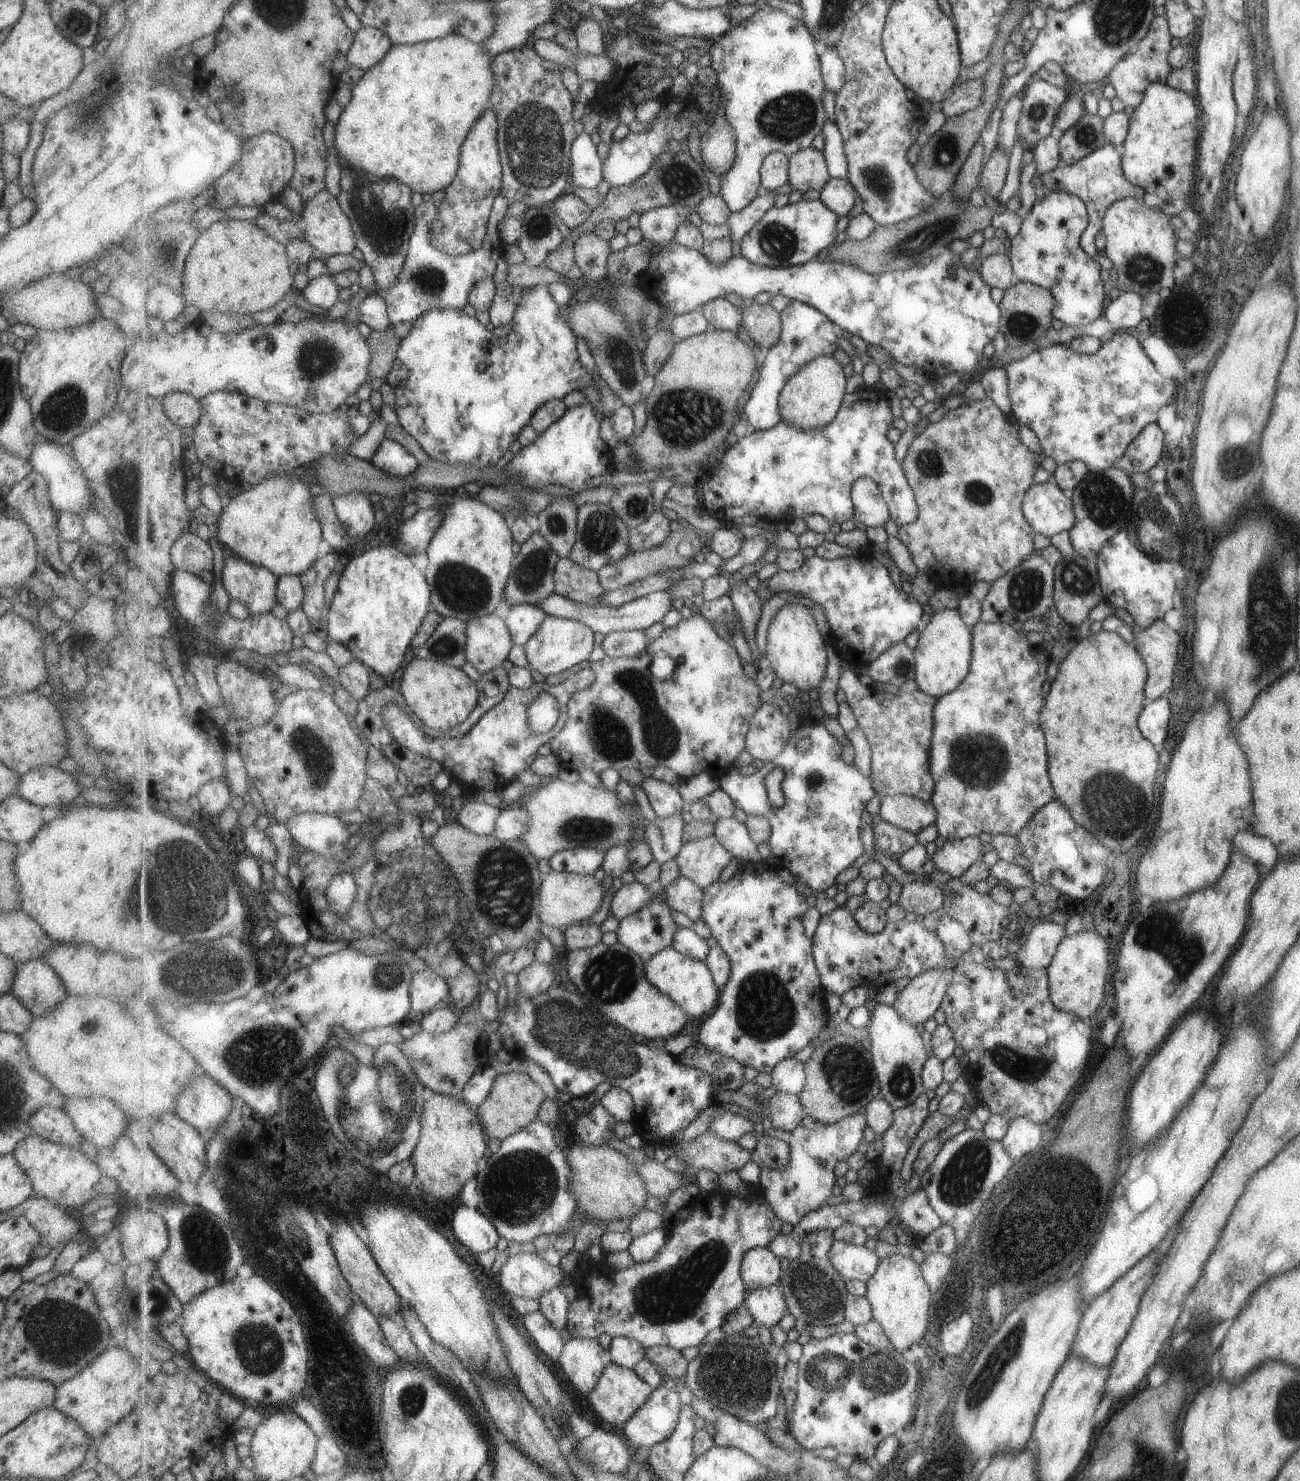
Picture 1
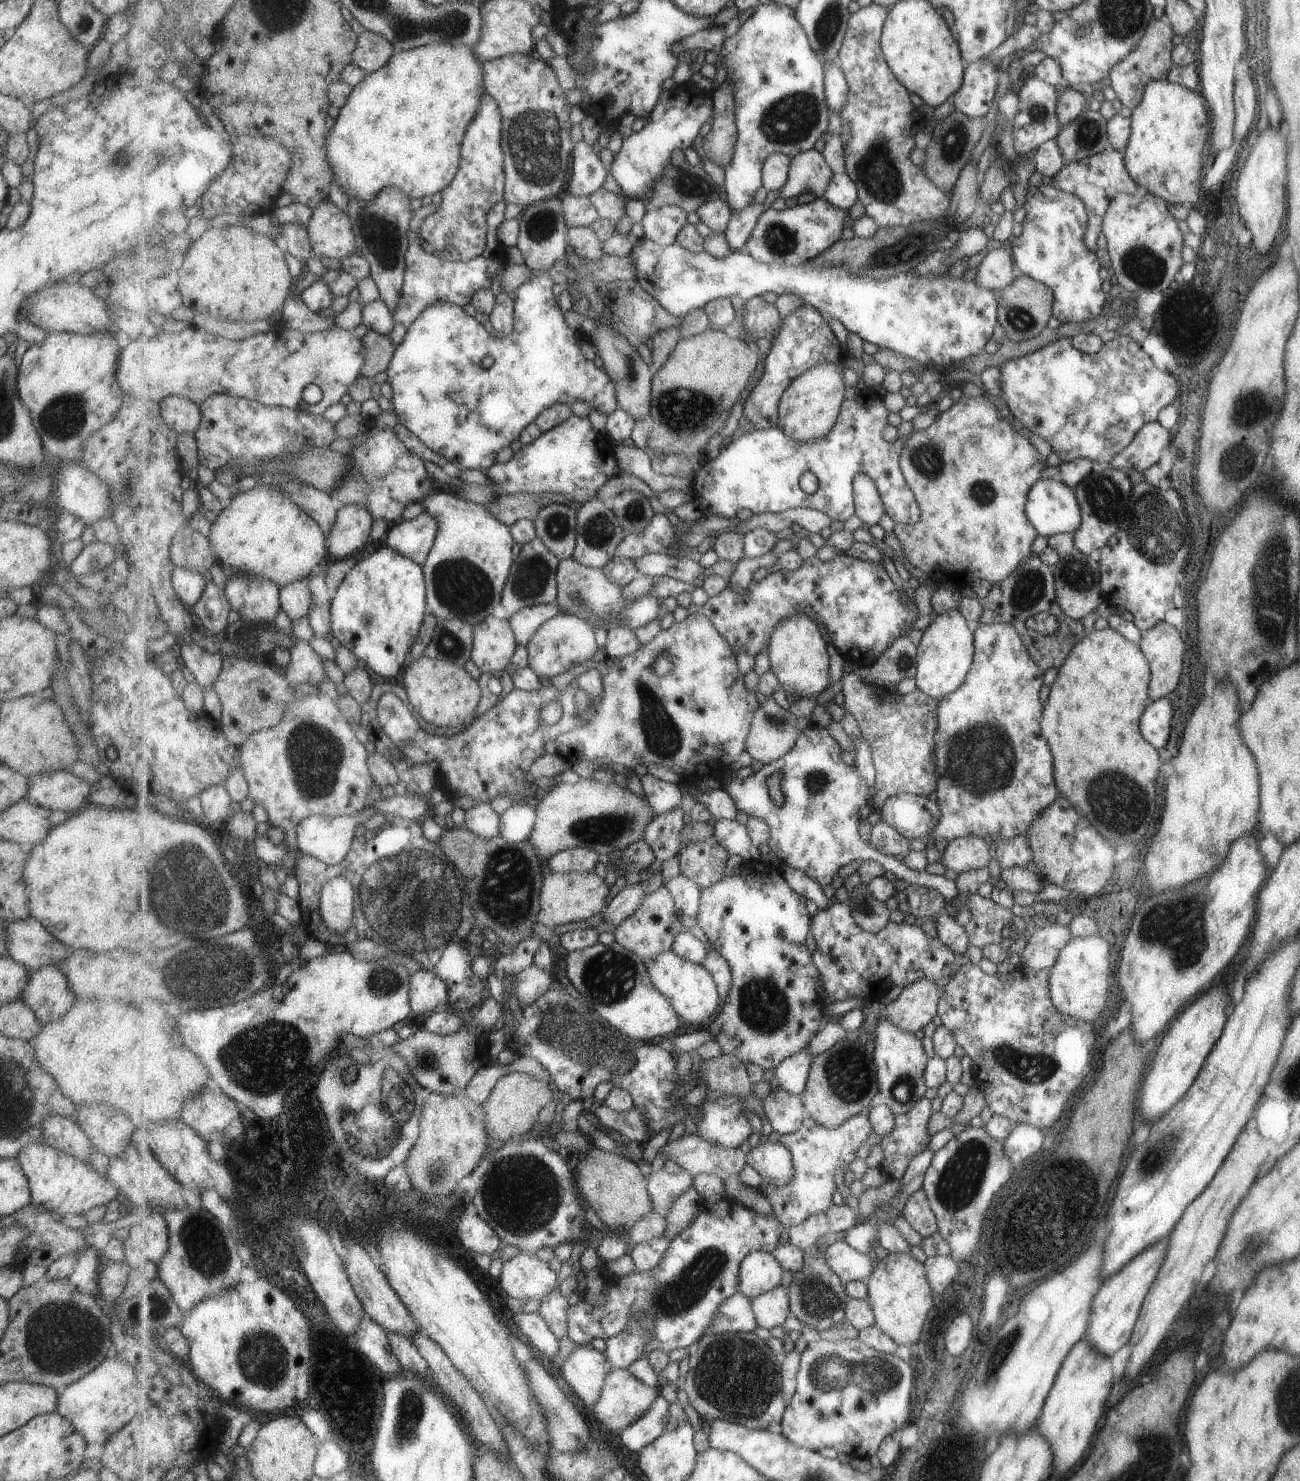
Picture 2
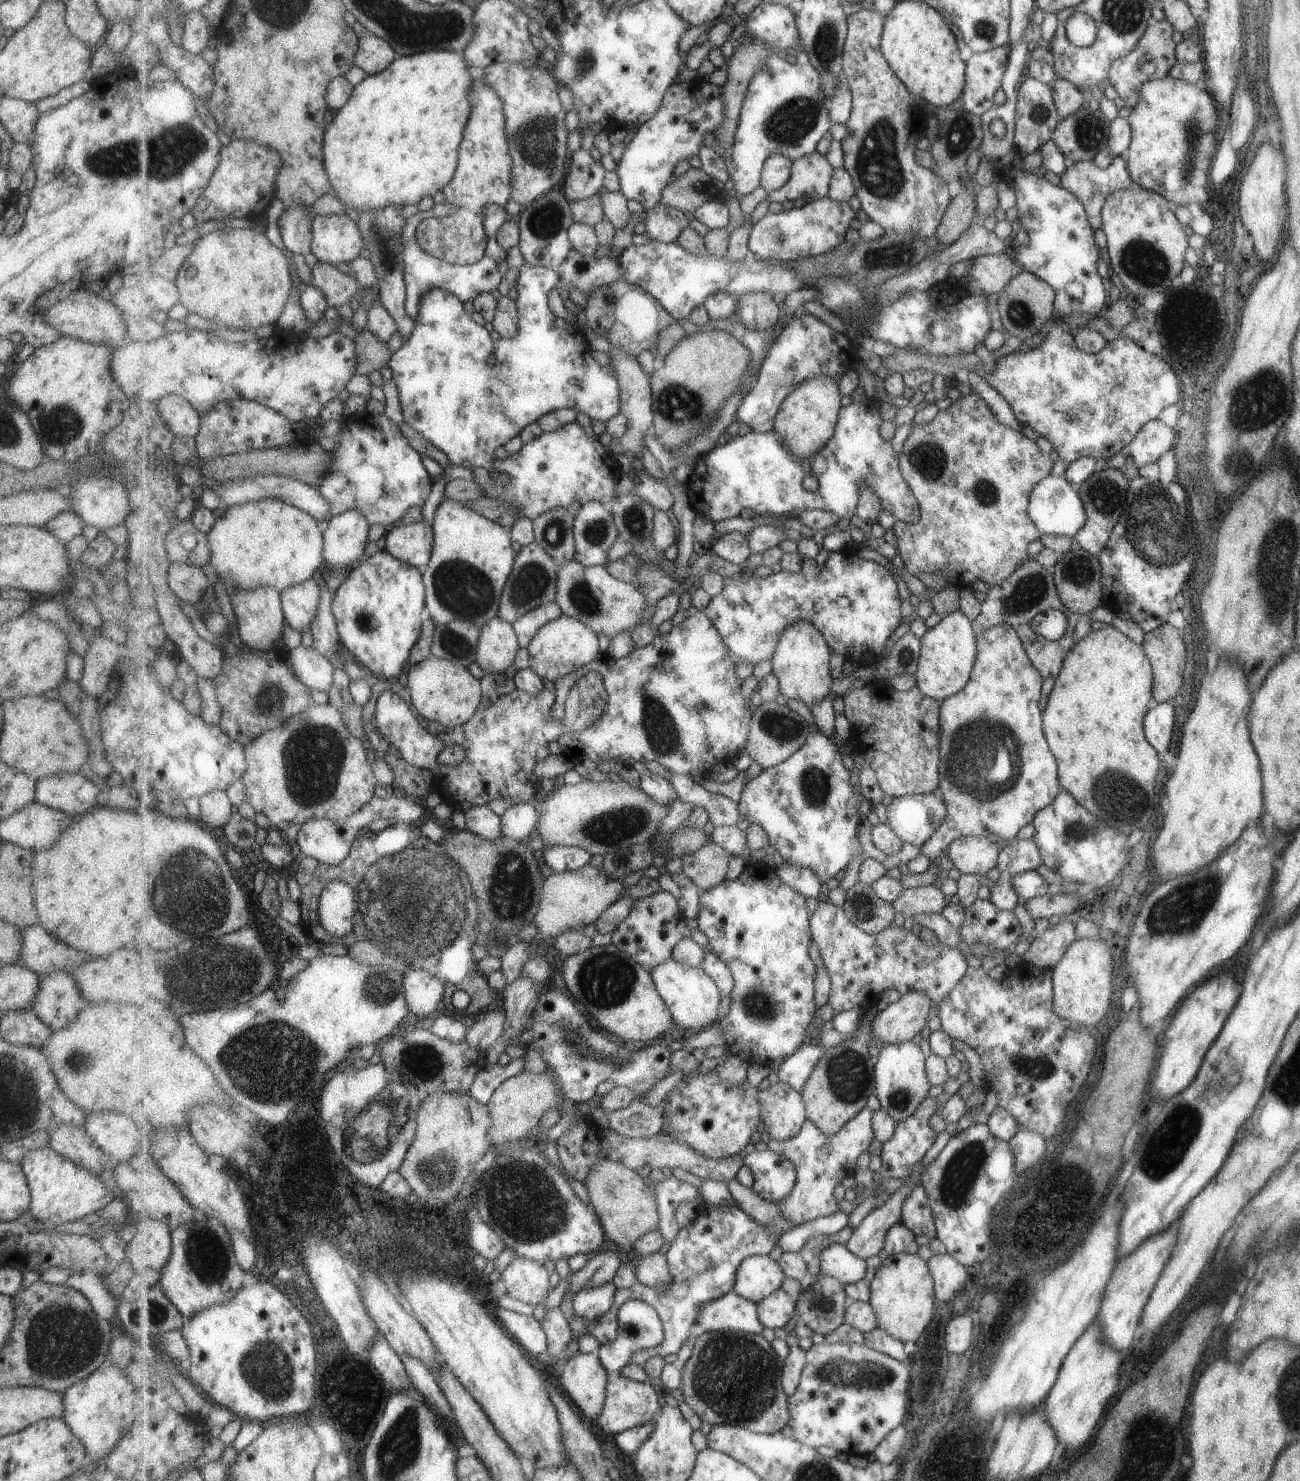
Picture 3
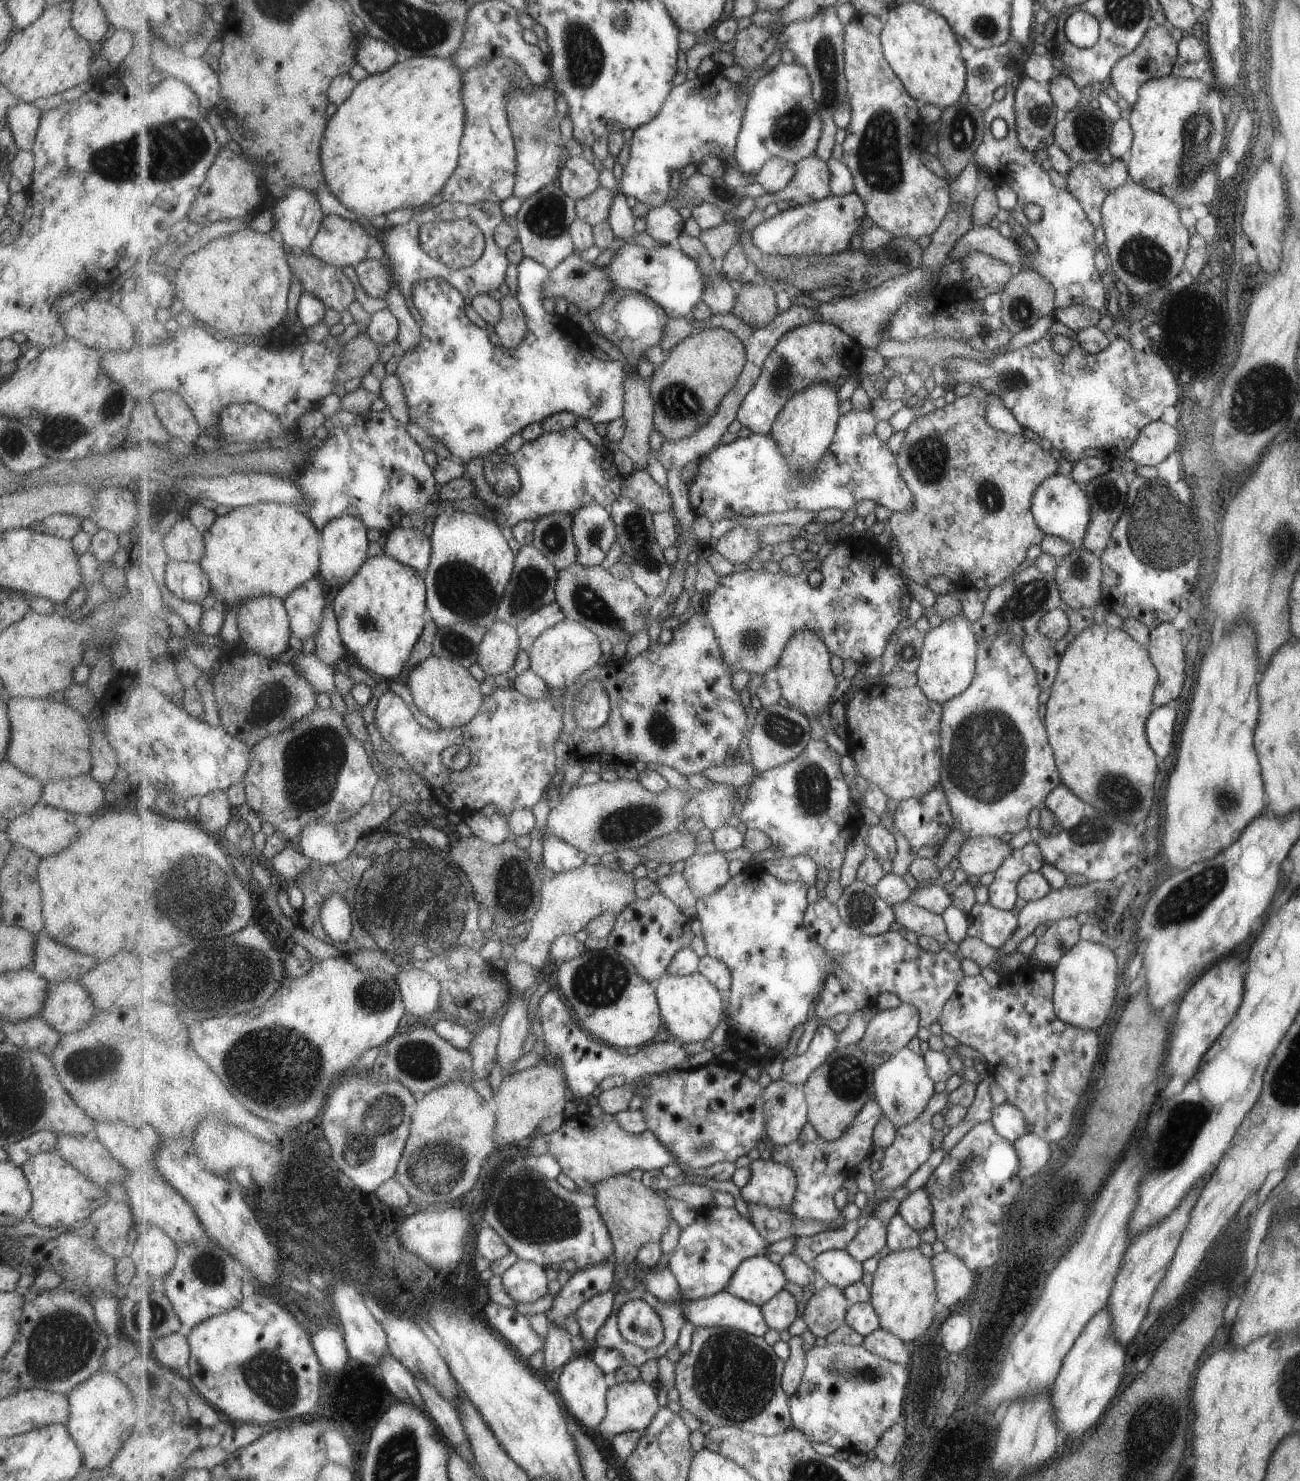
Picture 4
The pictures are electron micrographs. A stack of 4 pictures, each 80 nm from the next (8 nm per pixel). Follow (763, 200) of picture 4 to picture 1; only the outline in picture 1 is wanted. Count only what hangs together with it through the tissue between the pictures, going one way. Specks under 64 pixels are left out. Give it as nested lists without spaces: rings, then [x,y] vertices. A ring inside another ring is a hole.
[[[809,147],[790,157],[791,191],[801,193],[816,190],[821,192],[831,180],[824,151]]]

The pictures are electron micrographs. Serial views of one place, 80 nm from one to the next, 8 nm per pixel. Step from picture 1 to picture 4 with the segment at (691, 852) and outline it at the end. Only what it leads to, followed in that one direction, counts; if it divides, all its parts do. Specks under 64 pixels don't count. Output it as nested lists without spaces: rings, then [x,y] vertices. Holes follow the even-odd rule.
[[[723,851],[695,854],[685,860],[684,875],[698,900],[719,892],[731,879],[730,861]]]

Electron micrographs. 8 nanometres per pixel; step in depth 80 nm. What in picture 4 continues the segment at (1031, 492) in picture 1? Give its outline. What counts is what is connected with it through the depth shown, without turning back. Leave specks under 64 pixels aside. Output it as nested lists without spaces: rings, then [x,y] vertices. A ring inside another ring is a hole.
[[[1055,473],[1055,476],[1043,479],[1039,483],[1030,501],[1030,511],[1043,534],[1062,538],[1070,544],[1071,548],[1073,542],[1082,542],[1086,528],[1090,524],[1090,499],[1085,485],[1080,485],[1069,475]]]

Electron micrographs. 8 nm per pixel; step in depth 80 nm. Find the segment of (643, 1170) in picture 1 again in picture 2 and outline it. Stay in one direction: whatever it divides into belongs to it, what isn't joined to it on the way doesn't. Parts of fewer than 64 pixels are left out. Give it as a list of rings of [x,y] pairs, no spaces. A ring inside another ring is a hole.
[[[662,1170],[651,1172],[648,1189],[654,1208],[667,1221],[667,1216],[676,1200],[694,1185],[694,1176],[689,1171],[667,1173]]]

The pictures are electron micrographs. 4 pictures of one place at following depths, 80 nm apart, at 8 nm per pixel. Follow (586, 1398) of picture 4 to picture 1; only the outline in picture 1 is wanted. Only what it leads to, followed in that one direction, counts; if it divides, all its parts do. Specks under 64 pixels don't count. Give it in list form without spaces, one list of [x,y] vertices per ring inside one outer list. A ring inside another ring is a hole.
[[[571,1336],[565,1343],[559,1363],[573,1386],[589,1396],[613,1362],[610,1349],[605,1350],[597,1339]]]

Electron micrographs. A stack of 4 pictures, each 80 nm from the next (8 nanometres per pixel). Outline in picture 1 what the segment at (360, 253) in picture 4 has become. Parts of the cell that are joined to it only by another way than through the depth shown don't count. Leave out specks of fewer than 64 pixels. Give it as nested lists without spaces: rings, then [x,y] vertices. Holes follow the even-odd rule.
[[[329,190],[322,191],[314,199],[303,203],[301,223],[304,225],[304,239],[309,241],[325,258],[357,253],[358,240],[350,216],[343,210],[338,198],[335,198]]]

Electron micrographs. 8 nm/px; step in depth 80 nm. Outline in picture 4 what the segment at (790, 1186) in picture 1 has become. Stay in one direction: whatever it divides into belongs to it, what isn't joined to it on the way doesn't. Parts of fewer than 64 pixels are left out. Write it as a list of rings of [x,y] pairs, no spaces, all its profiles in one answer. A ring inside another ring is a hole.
[[[869,1101],[859,1112],[854,1123],[836,1141],[825,1140],[814,1124],[809,1121],[801,1131],[800,1137],[785,1146],[776,1145],[771,1158],[778,1163],[790,1166],[798,1178],[798,1191],[792,1204],[791,1214],[800,1219],[834,1221],[842,1213],[836,1205],[836,1192],[851,1177],[857,1177],[857,1164],[870,1156],[874,1148],[874,1130],[884,1115],[884,1110],[876,1101]]]

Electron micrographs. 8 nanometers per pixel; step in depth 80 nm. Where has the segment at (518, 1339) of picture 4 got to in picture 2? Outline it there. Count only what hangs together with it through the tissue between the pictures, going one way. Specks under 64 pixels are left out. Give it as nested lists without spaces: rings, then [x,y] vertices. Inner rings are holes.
[[[539,1312],[515,1313],[511,1320],[540,1352],[548,1357],[559,1352],[561,1342]]]

